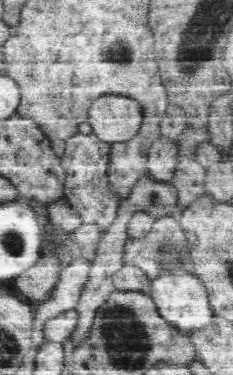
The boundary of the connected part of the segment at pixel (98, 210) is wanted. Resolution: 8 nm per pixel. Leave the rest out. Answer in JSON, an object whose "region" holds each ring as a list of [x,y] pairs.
{"region":[[[94,131],[89,134],[80,133],[65,140],[65,153],[60,158],[65,172],[64,198],[80,215],[82,225],[96,226],[101,234],[110,229],[122,199],[120,189],[112,185],[111,180],[112,148],[113,142],[104,141]]]}

